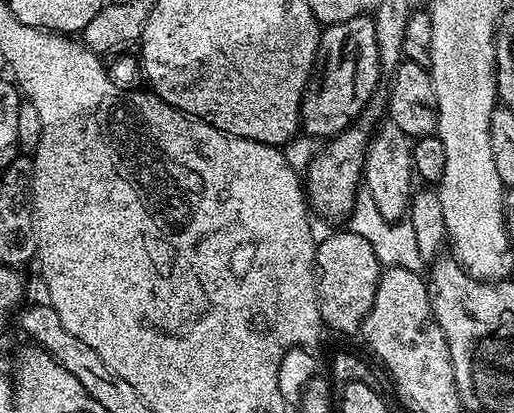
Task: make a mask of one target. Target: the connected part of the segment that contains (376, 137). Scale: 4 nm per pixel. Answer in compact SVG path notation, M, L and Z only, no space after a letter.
M386 118L375 127L370 147L366 150L362 184L372 202L376 202L376 210L380 210L386 220L401 221L410 211L412 193L416 188L413 149L411 136L404 134L404 130L396 126L396 122Z

